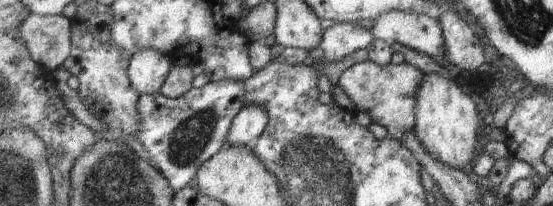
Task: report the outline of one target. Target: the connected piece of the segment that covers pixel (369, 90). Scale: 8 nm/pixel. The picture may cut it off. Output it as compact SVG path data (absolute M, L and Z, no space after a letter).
M368 60L347 68L342 73L338 85L356 106L355 111L368 113L376 120L384 121L390 129L387 136L400 142L403 136L414 128L415 104L423 75L419 69L406 61L398 65L377 65Z

